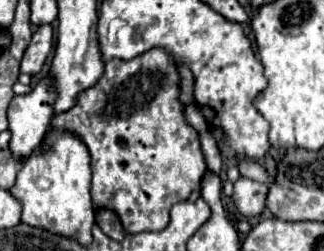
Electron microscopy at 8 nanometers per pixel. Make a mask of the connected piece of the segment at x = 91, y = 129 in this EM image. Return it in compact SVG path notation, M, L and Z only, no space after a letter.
M159 47L131 61L107 61L99 83L83 91L71 111L55 115L51 119L51 125L63 131L71 131L85 141L91 153L93 205L115 211L121 217L127 233L161 231L167 227L171 207L179 201L187 201L191 191L199 189L201 179L207 173L197 131L185 123L183 105L179 103L177 67L171 63L171 55Z

